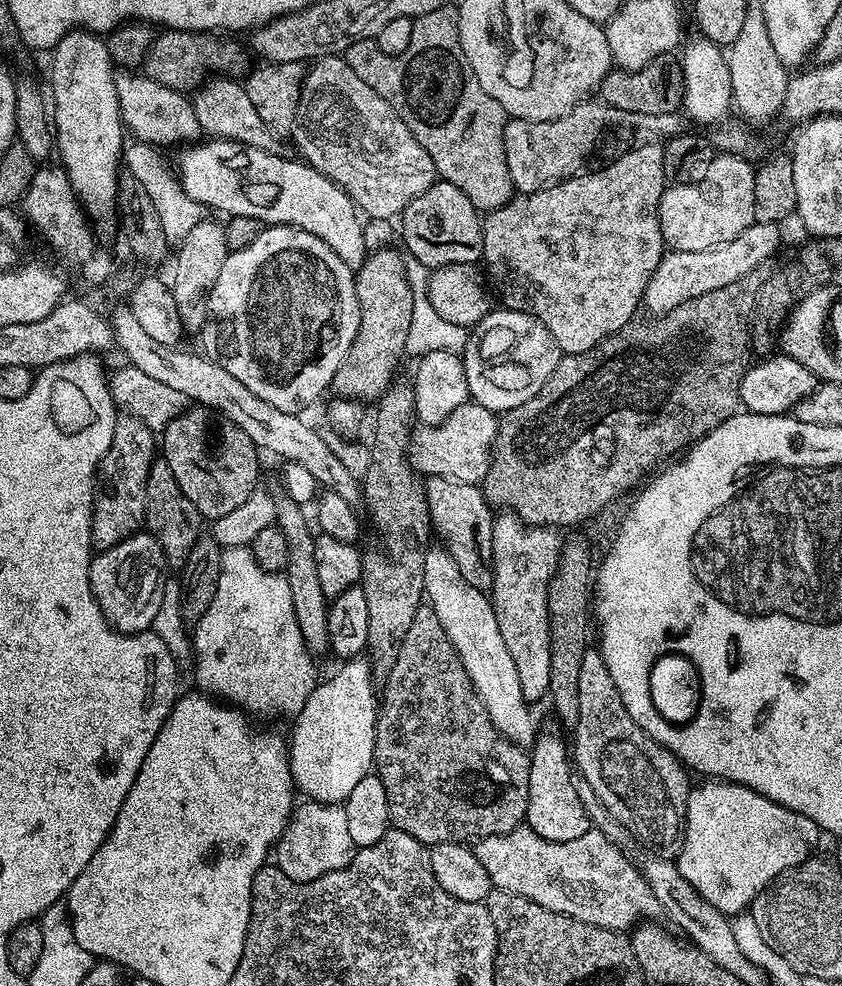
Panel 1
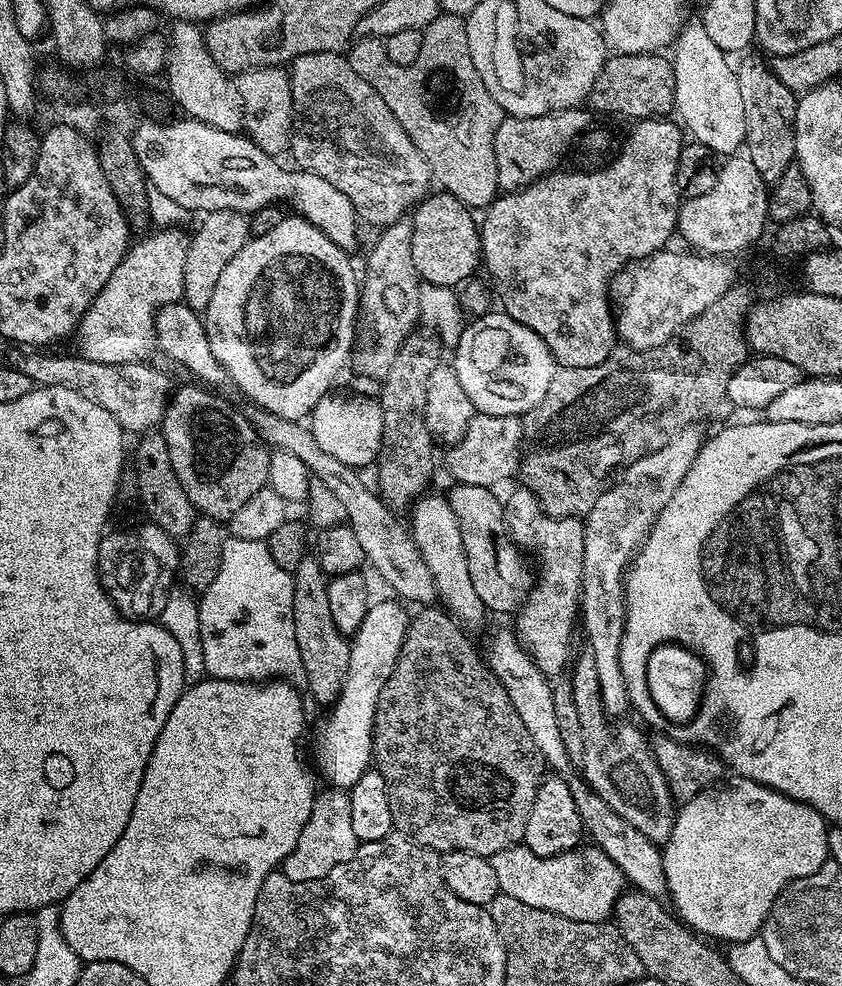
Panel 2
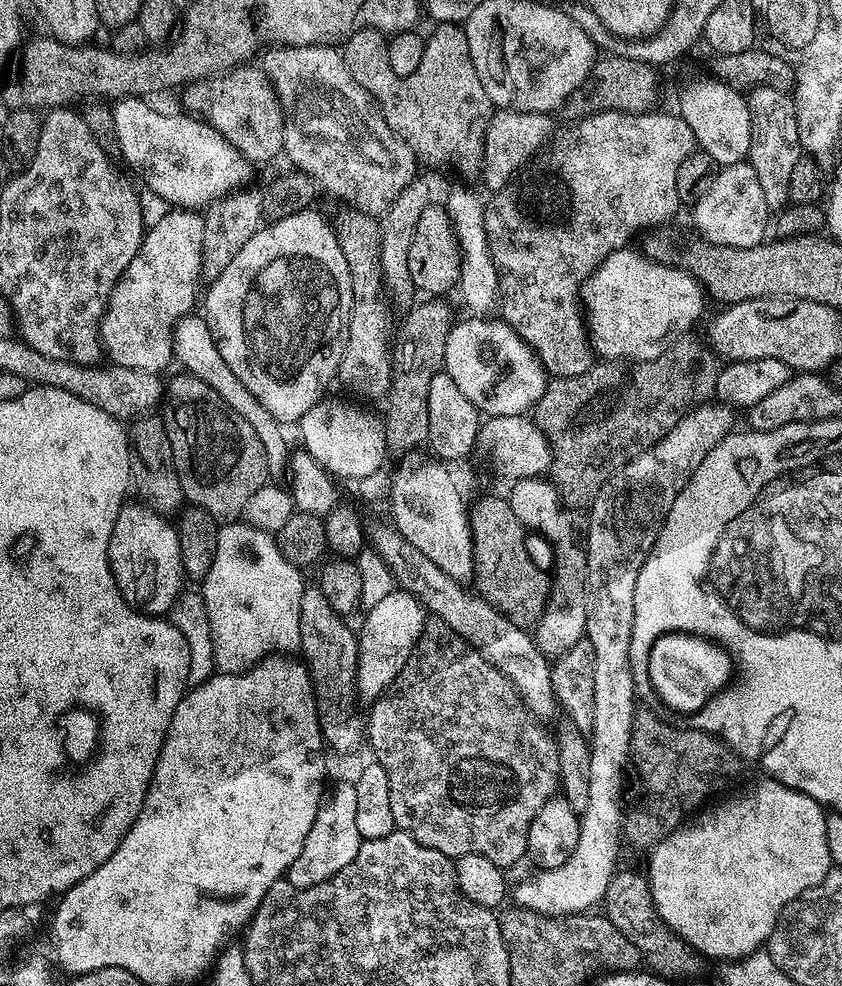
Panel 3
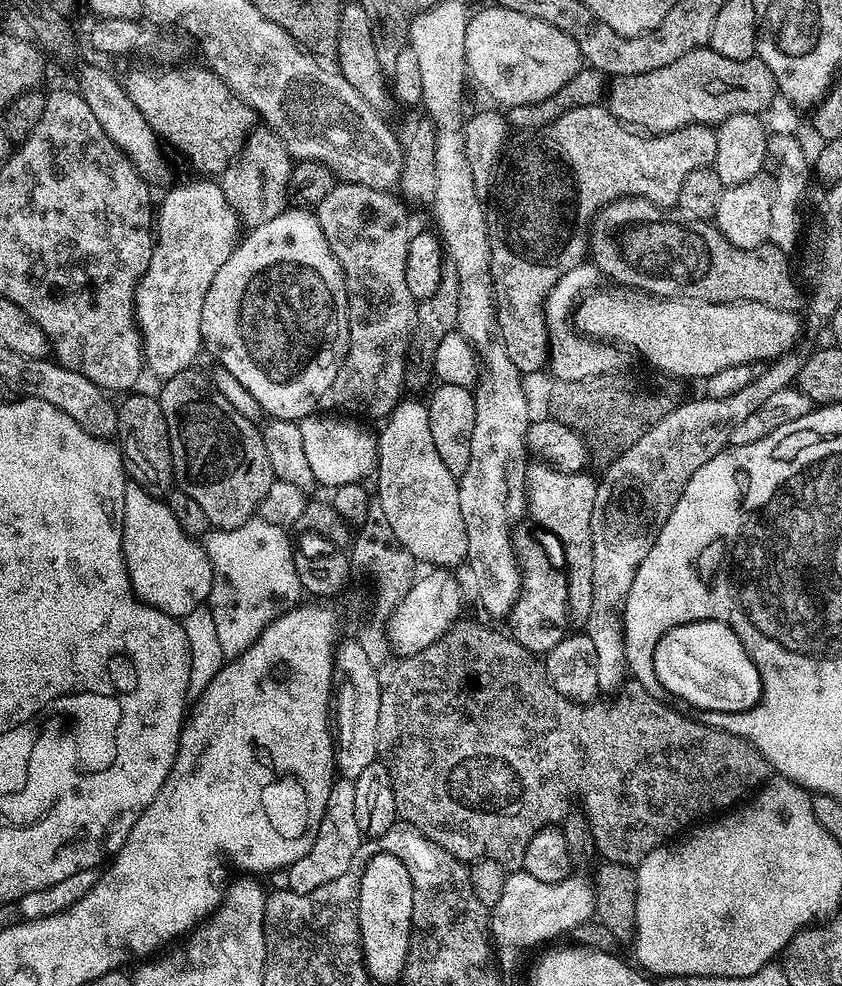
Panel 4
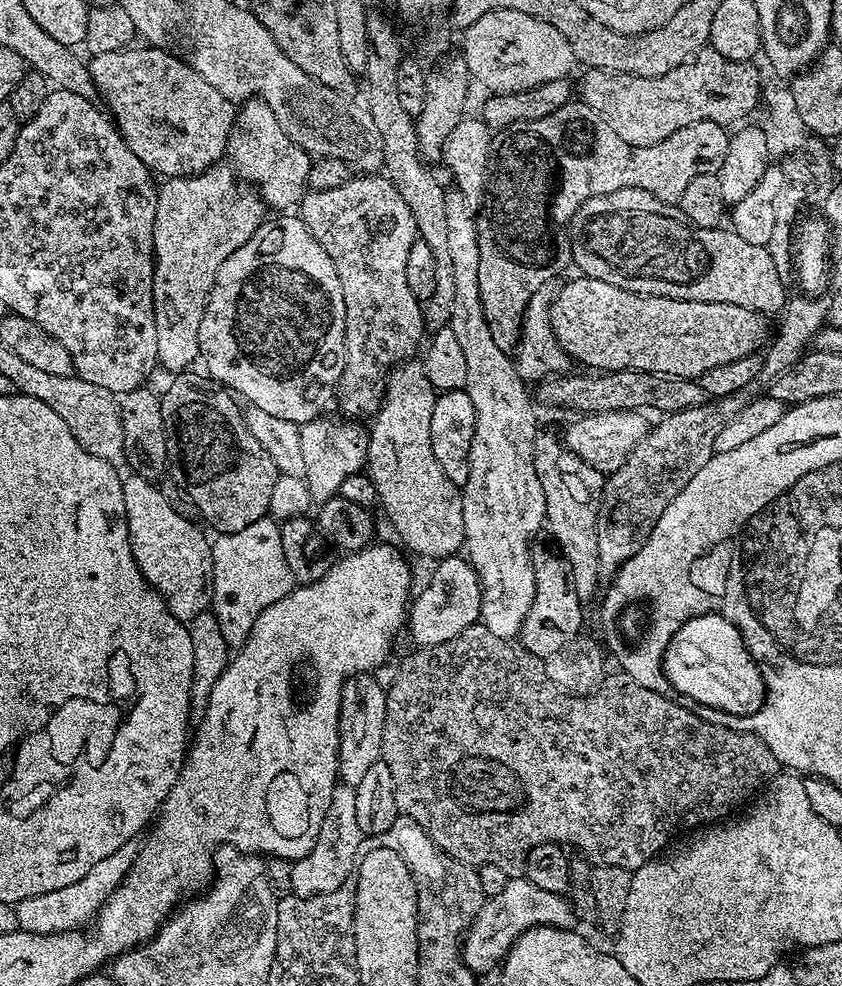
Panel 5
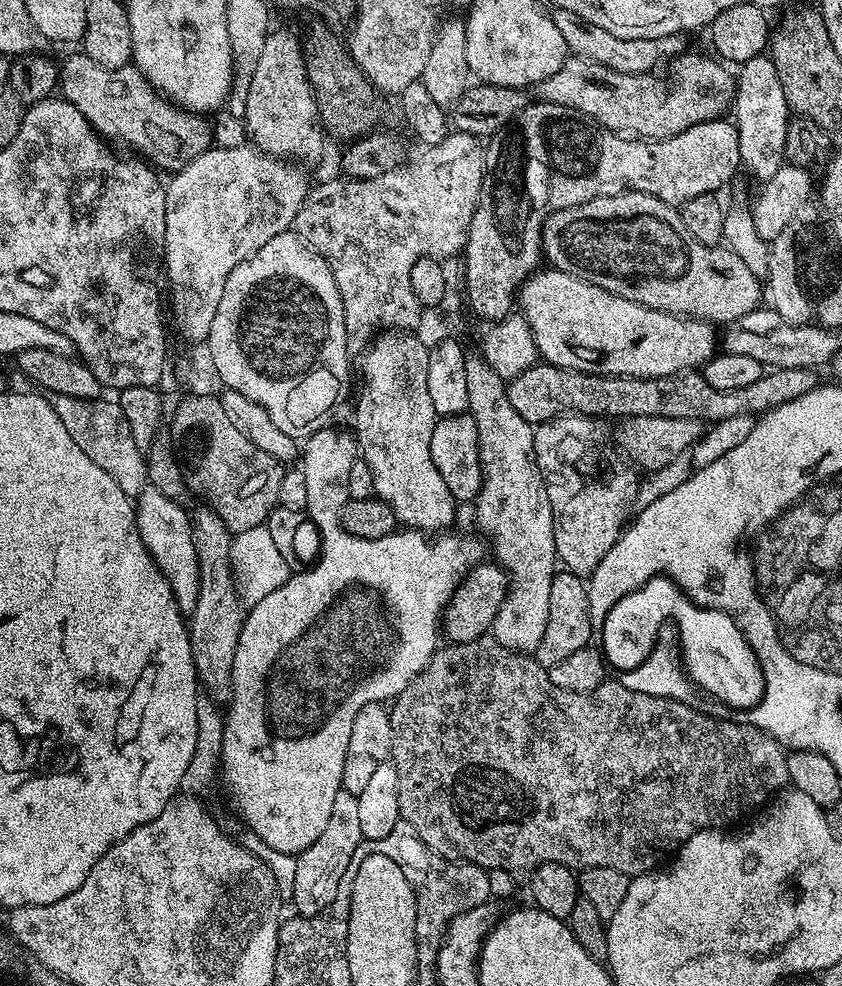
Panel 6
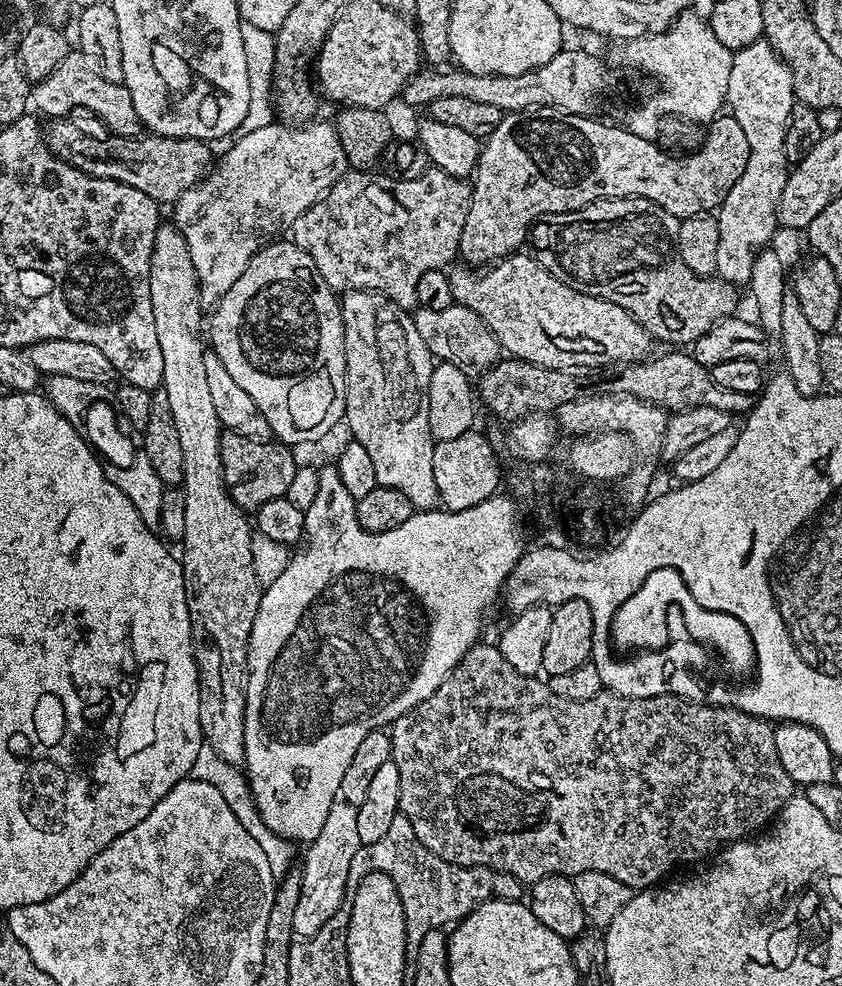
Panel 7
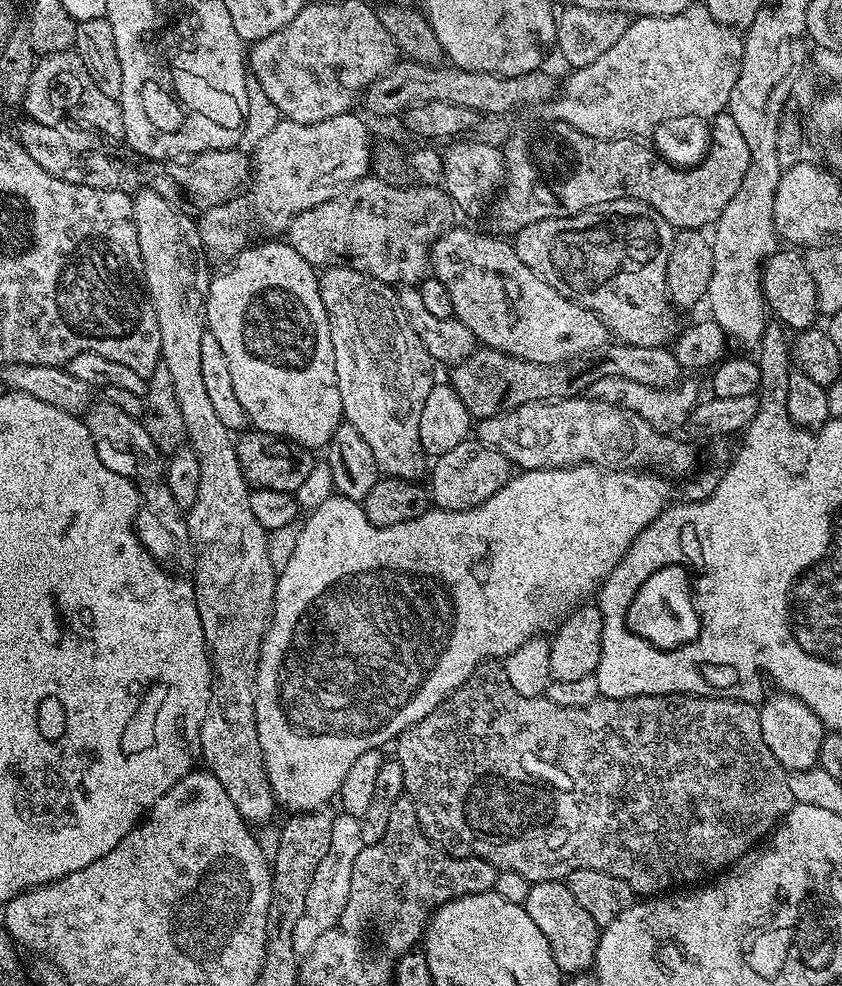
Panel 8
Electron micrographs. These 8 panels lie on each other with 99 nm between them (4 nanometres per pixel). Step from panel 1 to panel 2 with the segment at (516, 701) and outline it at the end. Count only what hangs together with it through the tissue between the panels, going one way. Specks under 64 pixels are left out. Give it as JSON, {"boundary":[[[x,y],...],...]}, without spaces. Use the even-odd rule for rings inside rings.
{"boundary":[[[432,495],[421,496],[413,505],[410,535],[418,546],[426,567],[430,569],[430,578],[434,578],[436,594],[442,601],[443,607],[457,621],[480,620],[486,616],[486,609],[482,598],[478,598],[474,585],[470,582],[470,569],[466,566],[466,550],[462,546],[460,527],[445,497]]]}

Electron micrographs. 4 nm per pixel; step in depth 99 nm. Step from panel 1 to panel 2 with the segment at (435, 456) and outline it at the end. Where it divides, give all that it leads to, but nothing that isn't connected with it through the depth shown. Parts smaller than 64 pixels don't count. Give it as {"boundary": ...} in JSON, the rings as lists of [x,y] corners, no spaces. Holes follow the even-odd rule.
{"boundary":[[[485,412],[473,415],[466,426],[466,434],[462,434],[460,441],[447,449],[448,472],[453,476],[451,479],[458,484],[473,484],[483,488],[497,486],[511,476],[513,479],[522,463],[523,440],[521,417],[495,416]]]}

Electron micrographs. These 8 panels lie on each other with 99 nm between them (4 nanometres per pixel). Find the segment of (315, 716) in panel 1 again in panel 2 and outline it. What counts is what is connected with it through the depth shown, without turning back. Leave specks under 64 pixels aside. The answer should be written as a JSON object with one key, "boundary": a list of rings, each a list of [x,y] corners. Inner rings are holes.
{"boundary":[[[380,600],[369,607],[362,626],[350,640],[350,666],[340,695],[330,705],[328,720],[316,728],[316,764],[333,789],[350,790],[373,763],[372,727],[378,698],[398,662],[410,619],[409,613],[404,613],[405,605],[397,603]]]}

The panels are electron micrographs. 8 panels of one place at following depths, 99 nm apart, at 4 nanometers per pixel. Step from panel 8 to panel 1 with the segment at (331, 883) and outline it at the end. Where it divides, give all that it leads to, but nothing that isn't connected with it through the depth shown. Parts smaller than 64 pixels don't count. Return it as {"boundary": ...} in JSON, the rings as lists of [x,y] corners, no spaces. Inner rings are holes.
{"boundary":[[[304,802],[304,805],[297,807],[292,813],[292,818],[284,828],[283,834],[276,842],[274,849],[275,867],[286,874],[296,884],[305,884],[314,878],[322,878],[334,870],[342,870],[354,855],[354,846],[350,842],[350,830],[346,827],[346,810],[340,804],[317,804],[315,802]]]}

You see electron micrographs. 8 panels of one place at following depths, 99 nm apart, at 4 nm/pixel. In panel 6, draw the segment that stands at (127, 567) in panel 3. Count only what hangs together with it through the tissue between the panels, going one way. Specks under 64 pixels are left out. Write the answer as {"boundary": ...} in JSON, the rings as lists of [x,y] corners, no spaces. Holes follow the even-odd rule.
{"boundary":[[[151,486],[135,497],[136,525],[138,534],[142,534],[142,542],[154,558],[158,570],[170,582],[170,590],[174,594],[174,602],[178,602],[180,611],[191,614],[198,602],[198,586],[200,571],[198,570],[198,554],[192,541],[192,522],[184,504],[166,498],[166,494]]]}

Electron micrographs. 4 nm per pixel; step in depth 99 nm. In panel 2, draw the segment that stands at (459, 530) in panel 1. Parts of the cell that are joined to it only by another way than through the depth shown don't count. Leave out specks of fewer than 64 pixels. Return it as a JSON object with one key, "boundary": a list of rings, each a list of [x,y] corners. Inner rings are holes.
{"boundary":[[[453,483],[451,487],[452,489],[446,492],[446,501],[460,527],[462,546],[466,550],[466,566],[470,569],[470,582],[474,585],[478,598],[482,598],[489,613],[515,613],[526,592],[524,564],[520,561],[521,549],[511,542],[505,543],[504,564],[500,561],[500,539],[505,539],[506,536],[501,497],[496,497],[492,488],[473,484]]]}

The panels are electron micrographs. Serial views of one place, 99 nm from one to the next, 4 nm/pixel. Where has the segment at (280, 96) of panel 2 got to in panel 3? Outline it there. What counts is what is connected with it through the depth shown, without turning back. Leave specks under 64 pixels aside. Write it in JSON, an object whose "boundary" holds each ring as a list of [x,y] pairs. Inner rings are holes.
{"boundary":[[[237,66],[217,75],[201,94],[200,104],[204,107],[203,119],[229,147],[239,151],[245,161],[264,164],[283,153],[285,111],[272,88],[272,81],[259,67],[248,67]]]}

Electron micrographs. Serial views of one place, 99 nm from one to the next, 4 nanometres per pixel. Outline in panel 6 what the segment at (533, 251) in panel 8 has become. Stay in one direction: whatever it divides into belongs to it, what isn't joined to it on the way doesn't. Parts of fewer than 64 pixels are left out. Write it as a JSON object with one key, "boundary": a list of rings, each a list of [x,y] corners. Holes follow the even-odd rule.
{"boundary":[[[619,192],[618,194],[614,194],[613,196],[599,196],[598,198],[594,198],[593,200],[591,200],[590,202],[586,202],[585,204],[579,204],[578,206],[574,206],[573,208],[563,208],[562,210],[558,210],[557,212],[551,212],[551,214],[549,214],[544,219],[544,227],[540,229],[540,243],[542,245],[543,259],[547,261],[547,263],[551,265],[551,267],[557,268],[558,271],[565,272],[566,274],[570,274],[571,276],[577,276],[578,278],[582,278],[583,280],[585,280],[586,282],[590,282],[594,286],[602,286],[602,290],[610,290],[610,294],[618,294],[622,298],[630,298],[634,302],[638,302],[642,306],[646,306],[647,308],[653,308],[654,310],[673,312],[676,316],[682,316],[694,320],[707,320],[716,326],[727,326],[731,324],[733,320],[742,318],[742,314],[750,314],[750,310],[761,307],[762,304],[761,277],[756,276],[754,274],[754,270],[750,270],[750,266],[746,266],[746,262],[742,262],[742,258],[738,258],[738,254],[734,254],[732,252],[732,249],[727,246],[713,246],[711,244],[698,243],[693,236],[688,235],[688,233],[684,231],[684,223],[682,222],[682,218],[680,217],[679,211],[677,211],[677,209],[673,207],[673,205],[662,202],[656,196],[651,196],[650,194],[646,194],[645,192]]]}

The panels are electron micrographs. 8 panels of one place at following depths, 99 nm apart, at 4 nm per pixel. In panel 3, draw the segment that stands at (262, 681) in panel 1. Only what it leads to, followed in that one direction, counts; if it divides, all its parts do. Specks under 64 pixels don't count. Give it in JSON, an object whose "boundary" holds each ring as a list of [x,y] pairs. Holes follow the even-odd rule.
{"boundary":[[[228,522],[220,528],[214,562],[202,581],[206,614],[210,614],[210,634],[214,638],[214,658],[220,672],[245,672],[265,656],[299,649],[298,614],[302,610],[302,594],[306,587],[300,572],[297,565],[284,557],[273,533],[258,530],[246,522]]]}

